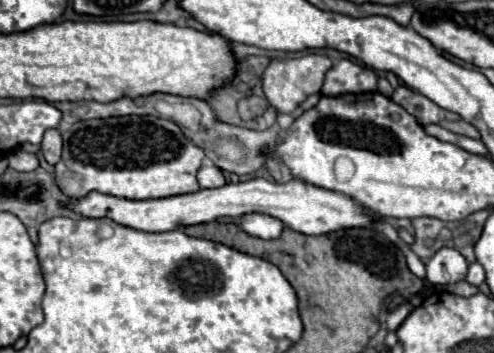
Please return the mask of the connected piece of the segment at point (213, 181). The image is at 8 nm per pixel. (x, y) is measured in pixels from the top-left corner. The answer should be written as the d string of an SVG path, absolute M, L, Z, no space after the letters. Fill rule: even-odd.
M203 166L197 172L197 180L201 188L221 188L223 184L227 184L223 170L219 170L217 166Z

